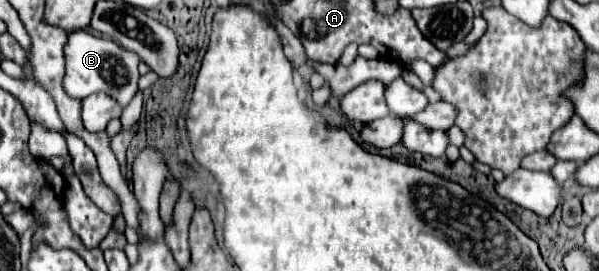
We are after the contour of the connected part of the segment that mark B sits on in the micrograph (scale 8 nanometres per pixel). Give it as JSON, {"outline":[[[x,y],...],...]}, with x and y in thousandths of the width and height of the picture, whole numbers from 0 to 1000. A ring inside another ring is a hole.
{"outline":[[[124,114],[114,129],[114,173],[110,173],[110,284],[107,284],[107,328],[114,351],[154,351],[160,336],[170,336],[184,351],[197,387],[207,402],[220,358],[230,343],[230,210],[217,188],[207,188],[197,159],[187,159],[184,144],[164,144],[150,129],[147,114]]]}

